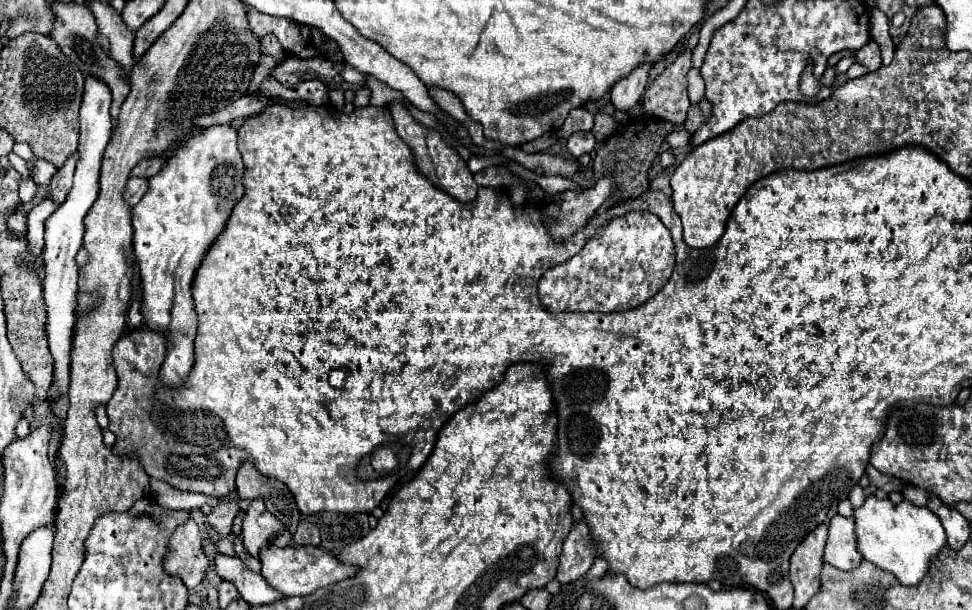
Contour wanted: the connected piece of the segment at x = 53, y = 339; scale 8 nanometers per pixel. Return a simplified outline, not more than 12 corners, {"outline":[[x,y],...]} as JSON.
{"outline":[[85,77],[73,187],[45,221],[51,393],[67,393],[83,219],[99,195],[111,95]]}

